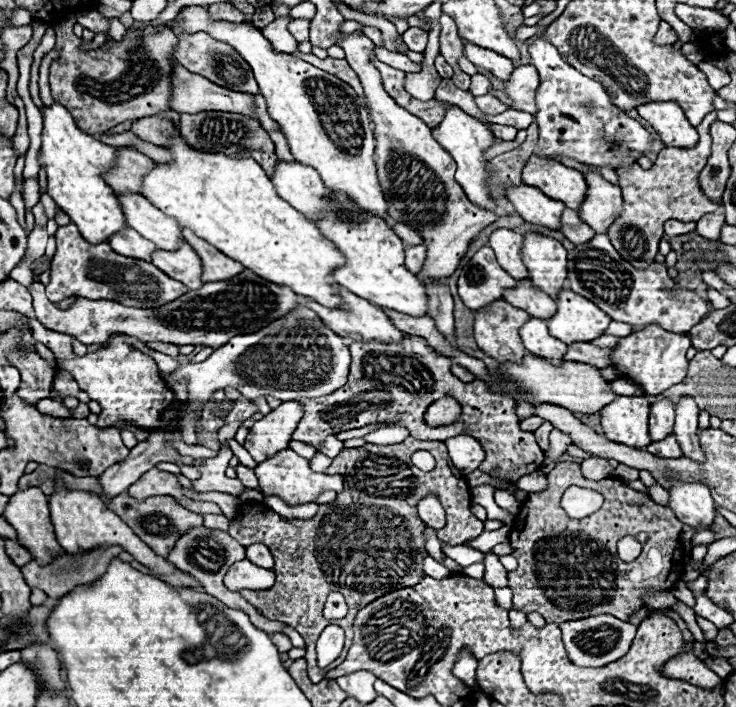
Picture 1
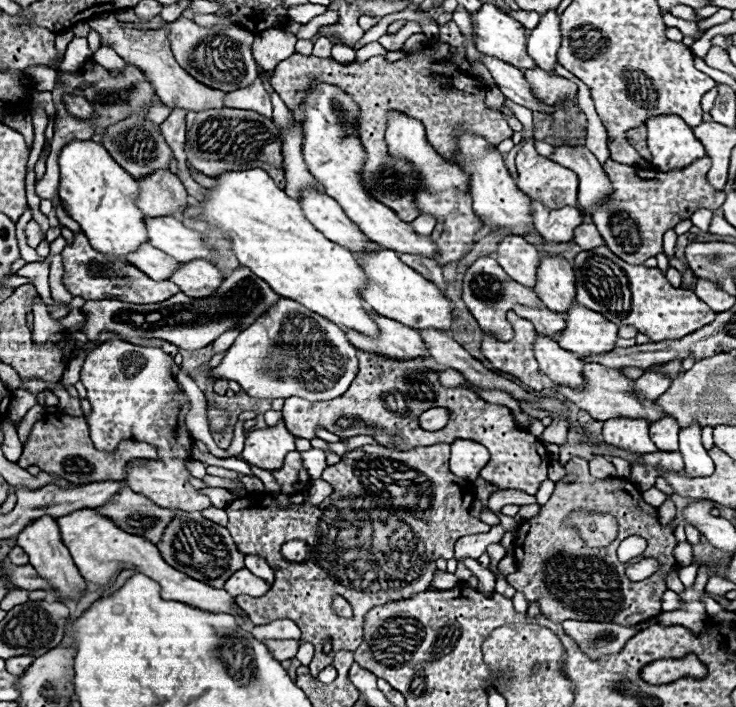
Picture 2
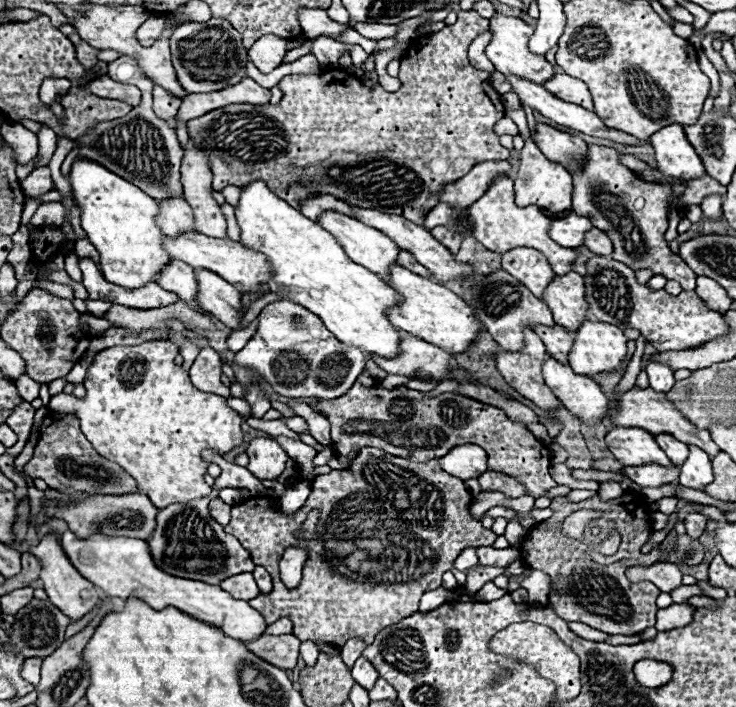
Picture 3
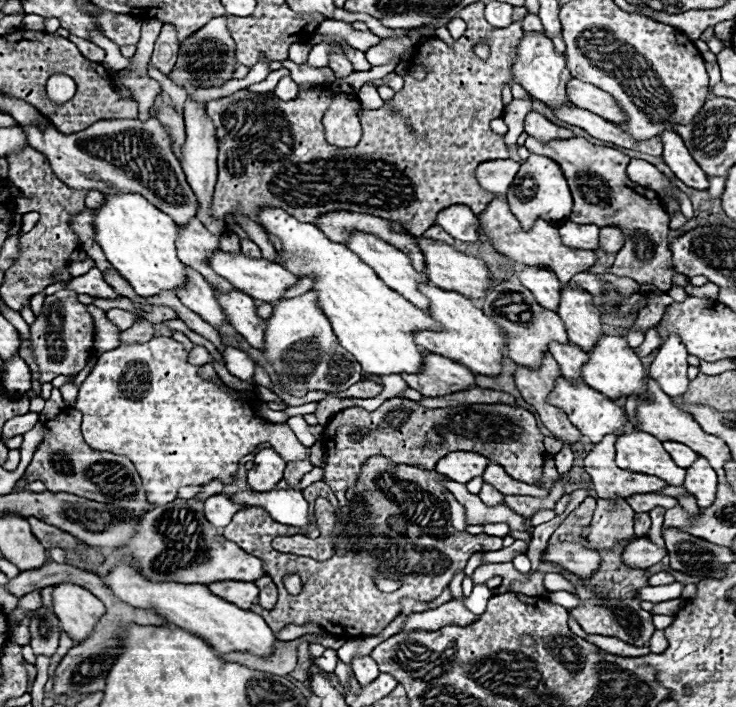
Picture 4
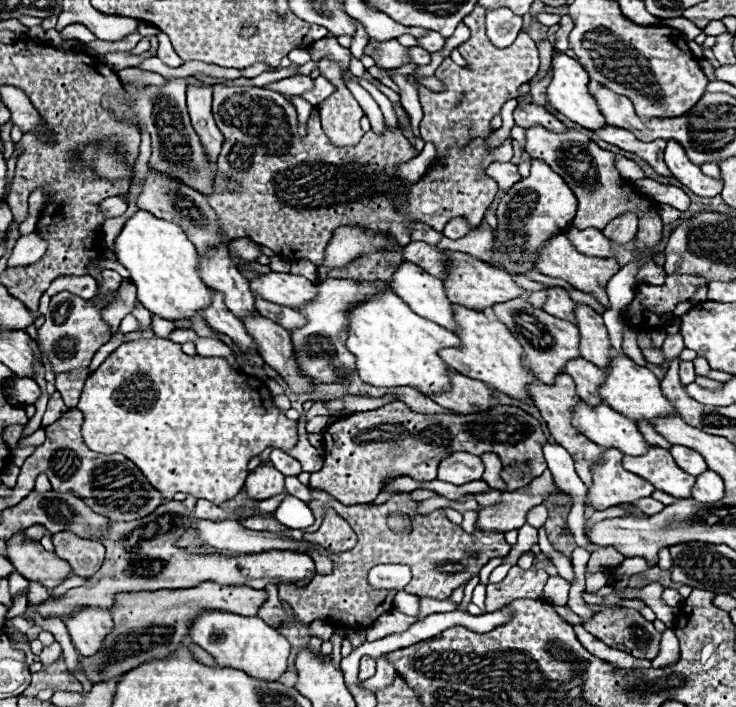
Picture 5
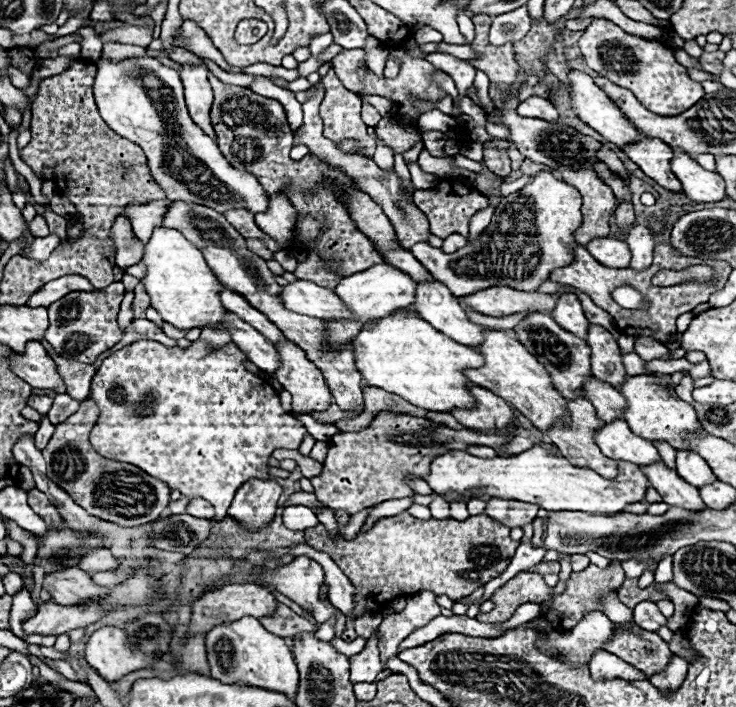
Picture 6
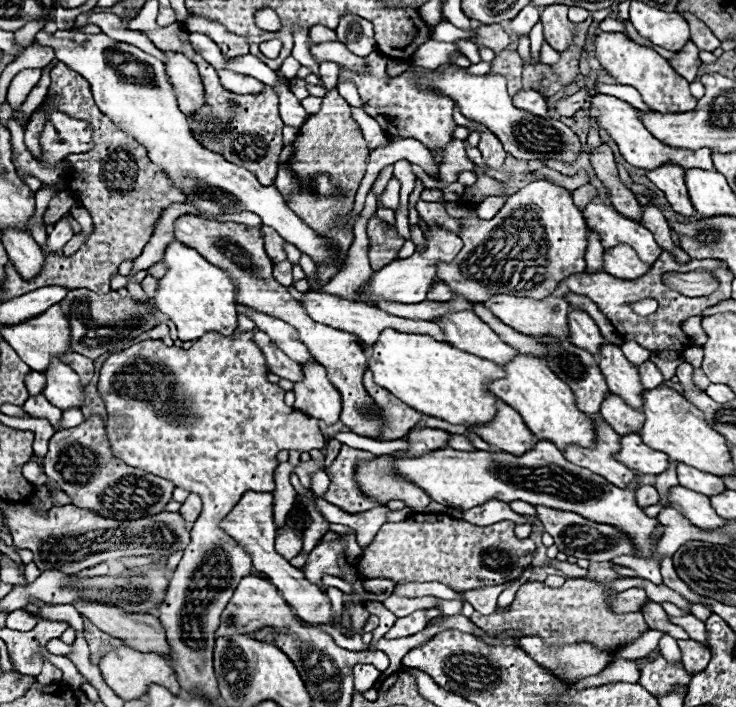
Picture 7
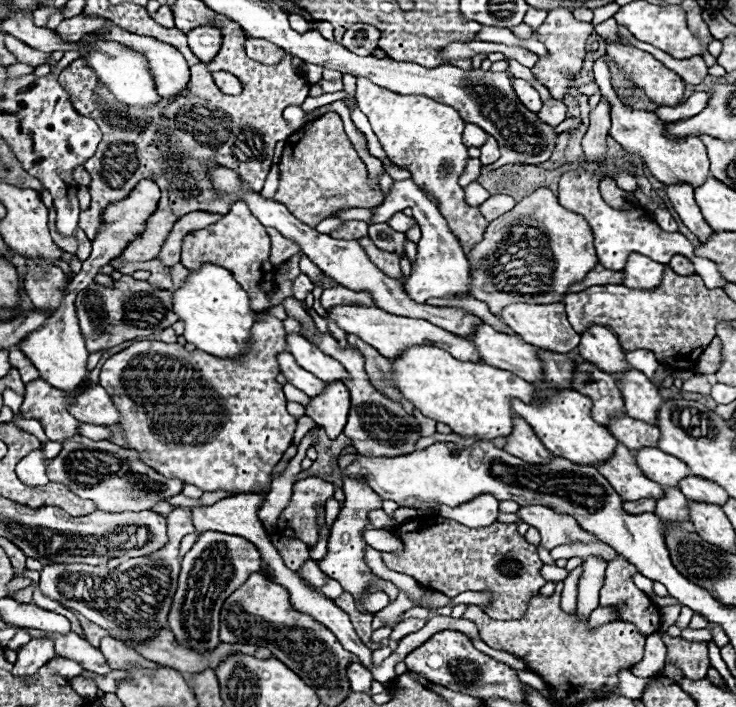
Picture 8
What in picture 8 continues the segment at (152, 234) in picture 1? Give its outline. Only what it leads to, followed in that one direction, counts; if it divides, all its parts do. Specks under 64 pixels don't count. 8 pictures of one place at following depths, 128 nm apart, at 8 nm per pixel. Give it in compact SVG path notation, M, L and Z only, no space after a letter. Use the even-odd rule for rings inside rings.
M338 304L326 310L326 320L334 320L338 324L338 328L342 328L346 334L356 334L360 336L364 342L368 342L370 346L374 346L382 356L386 358L396 358L396 354L400 354L400 350L404 350L404 346L414 346L420 342L432 342L432 346L440 346L444 350L448 350L454 358L468 358L468 362L478 362L480 356L474 348L474 344L466 338L460 338L448 330L442 330L426 320L420 318L406 318L406 316L396 316L390 314L382 308L376 306L354 306L354 304Z

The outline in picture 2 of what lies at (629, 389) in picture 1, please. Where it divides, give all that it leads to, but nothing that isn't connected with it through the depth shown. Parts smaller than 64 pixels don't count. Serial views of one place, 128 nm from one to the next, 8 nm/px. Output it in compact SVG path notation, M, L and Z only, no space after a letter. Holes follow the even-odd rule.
M644 372L640 378L634 380L634 384L640 396L644 396L646 400L656 400L660 394L664 394L664 390L668 390L670 382L660 372Z

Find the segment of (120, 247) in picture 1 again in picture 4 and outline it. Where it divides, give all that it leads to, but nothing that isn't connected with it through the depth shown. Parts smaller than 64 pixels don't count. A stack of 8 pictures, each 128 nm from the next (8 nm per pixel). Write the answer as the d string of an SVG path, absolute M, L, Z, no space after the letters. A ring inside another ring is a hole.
M184 266L184 272L186 272L184 286L180 290L176 290L176 296L180 298L180 302L186 308L190 308L192 312L200 314L212 326L218 326L218 324L224 324L224 322L228 324L222 308L218 306L218 302L214 298L212 286L202 278L202 274L198 274L190 266Z

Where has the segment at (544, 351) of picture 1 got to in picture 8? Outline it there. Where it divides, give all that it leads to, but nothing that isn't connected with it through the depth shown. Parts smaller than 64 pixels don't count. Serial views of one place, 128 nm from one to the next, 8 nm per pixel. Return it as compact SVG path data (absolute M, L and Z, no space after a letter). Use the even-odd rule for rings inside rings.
M644 446L634 452L634 458L636 458L638 468L650 480L654 480L662 486L678 486L680 478L690 474L688 466L682 460L678 460L676 456L670 456L658 448Z

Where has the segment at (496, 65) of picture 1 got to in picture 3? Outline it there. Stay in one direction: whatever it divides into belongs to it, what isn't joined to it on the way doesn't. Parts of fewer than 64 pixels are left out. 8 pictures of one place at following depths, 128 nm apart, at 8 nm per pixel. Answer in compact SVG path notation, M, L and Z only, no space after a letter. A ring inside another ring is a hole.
M506 76L506 80L510 82L512 92L516 92L516 96L518 96L518 100L520 100L522 106L530 106L532 110L538 110L542 116L546 116L546 118L550 118L550 120L554 120L554 122L558 122L558 124L562 124L562 126L566 126L566 128L572 128L572 130L578 130L578 132L584 132L584 134L596 136L596 138L608 138L608 140L614 140L614 142L620 142L620 144L638 144L638 142L640 142L640 140L632 138L630 134L624 134L624 132L620 132L620 130L606 128L604 122L602 122L594 112L590 112L590 110L586 110L586 108L582 108L582 106L578 106L578 104L564 102L564 100L552 96L550 92L544 90L544 86L540 86L540 84L536 84L536 82L530 82L530 80L520 78L520 76Z

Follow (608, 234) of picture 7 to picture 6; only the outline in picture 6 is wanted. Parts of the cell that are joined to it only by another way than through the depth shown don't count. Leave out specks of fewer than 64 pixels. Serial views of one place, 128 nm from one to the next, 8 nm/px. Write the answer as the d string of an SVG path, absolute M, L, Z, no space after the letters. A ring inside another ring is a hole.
M632 226L624 234L632 252L630 268L636 272L646 270L652 264L652 252L654 252L654 240L652 240L650 230L644 226Z

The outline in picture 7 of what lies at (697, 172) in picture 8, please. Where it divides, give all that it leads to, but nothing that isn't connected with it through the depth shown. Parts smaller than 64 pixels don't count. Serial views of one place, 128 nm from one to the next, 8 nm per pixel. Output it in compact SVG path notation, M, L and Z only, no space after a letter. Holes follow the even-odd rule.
M596 94L590 102L590 114L594 116L594 120L598 122L598 126L602 130L606 130L610 134L610 138L618 144L620 154L624 156L624 160L636 168L644 168L644 170L652 170L652 166L660 164L660 162L676 162L682 168L688 166L696 166L702 170L712 170L712 160L710 160L710 150L708 148L700 148L700 150L684 150L684 148L670 148L666 144L662 144L660 140L656 140L646 128L644 124L638 120L636 110L616 98L616 96L608 96L608 94Z

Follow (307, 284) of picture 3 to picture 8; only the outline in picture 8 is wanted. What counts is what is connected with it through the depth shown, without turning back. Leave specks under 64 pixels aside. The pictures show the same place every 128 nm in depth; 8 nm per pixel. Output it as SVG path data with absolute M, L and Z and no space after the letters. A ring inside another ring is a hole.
M410 346L406 348L398 358L392 360L392 372L390 372L392 384L400 390L400 394L414 404L416 410L420 410L424 416L448 424L456 434L460 436L476 436L480 440L492 440L504 434L510 434L512 430L512 408L508 406L508 398L532 398L532 384L524 382L516 374L508 370L494 368L484 362L462 362L450 356L446 350L440 350L436 346Z

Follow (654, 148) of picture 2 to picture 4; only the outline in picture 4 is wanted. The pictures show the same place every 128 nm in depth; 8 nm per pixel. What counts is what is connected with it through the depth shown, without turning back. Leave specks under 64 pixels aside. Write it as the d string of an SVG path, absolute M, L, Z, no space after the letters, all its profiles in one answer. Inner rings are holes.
M664 130L660 134L660 140L664 146L662 158L668 164L668 168L674 172L674 176L678 180L682 180L686 186L692 186L696 190L706 190L708 188L708 176L694 162L694 158L690 156L688 148L682 142L682 138L672 130Z

